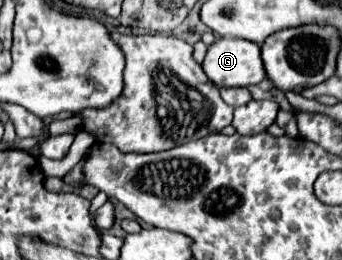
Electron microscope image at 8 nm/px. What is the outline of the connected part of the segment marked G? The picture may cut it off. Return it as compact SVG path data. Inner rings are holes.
M219 38L207 48L203 72L219 88L259 84L265 78L261 48L245 40Z

